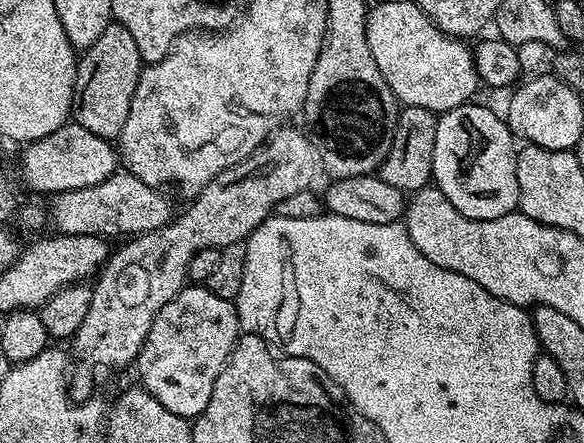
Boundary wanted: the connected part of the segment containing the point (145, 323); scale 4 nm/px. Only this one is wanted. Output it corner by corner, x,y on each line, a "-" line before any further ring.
291,126
283,127
274,133
261,148
256,149
248,158
244,158
236,166
216,174
204,186
201,192
186,209
175,215
170,223
160,226
142,236
136,236
125,241
122,249
111,251
100,275
93,281
92,306
88,306
88,315
80,330
72,338
74,356
72,371
68,376
68,391
70,399
75,402
89,400
95,395
94,383
97,380
106,380
110,372
117,368
126,368
137,361
140,350
148,338
148,330
152,330
152,322
156,314
187,283
190,274
192,258
200,250
209,248
227,248
233,244
241,244
249,238
262,223
270,217
274,208
284,202
291,194
300,194
300,190
313,185
314,175
320,172
318,149
314,147
313,140
305,131
297,132

